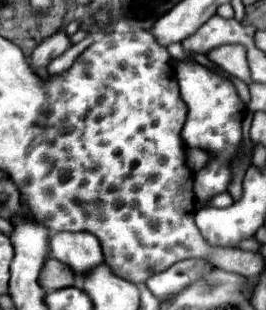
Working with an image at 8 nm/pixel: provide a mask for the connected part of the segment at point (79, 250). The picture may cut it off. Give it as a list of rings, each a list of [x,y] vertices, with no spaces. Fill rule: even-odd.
[[[56,232],[50,246],[52,256],[74,268],[76,274],[82,274],[82,268],[92,268],[104,260],[100,242],[90,232]]]

